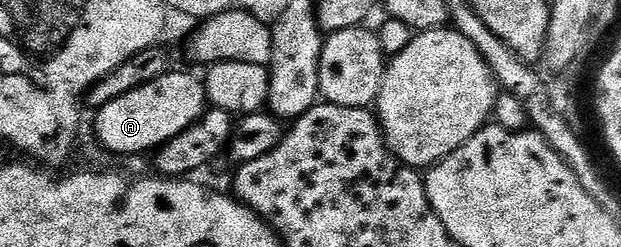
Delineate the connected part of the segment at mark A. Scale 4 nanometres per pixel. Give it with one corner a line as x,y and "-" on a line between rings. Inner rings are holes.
169,71
98,109
95,140
112,155
148,153
182,135
206,112
204,82
192,73

